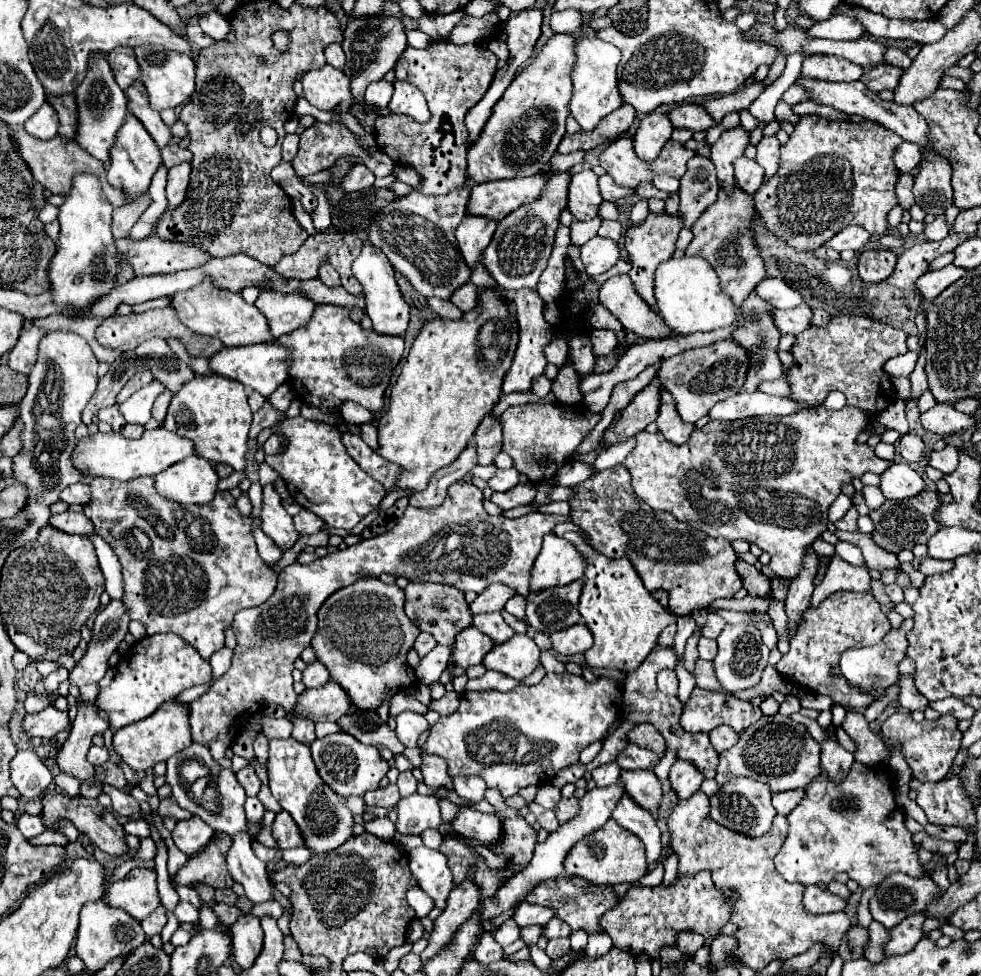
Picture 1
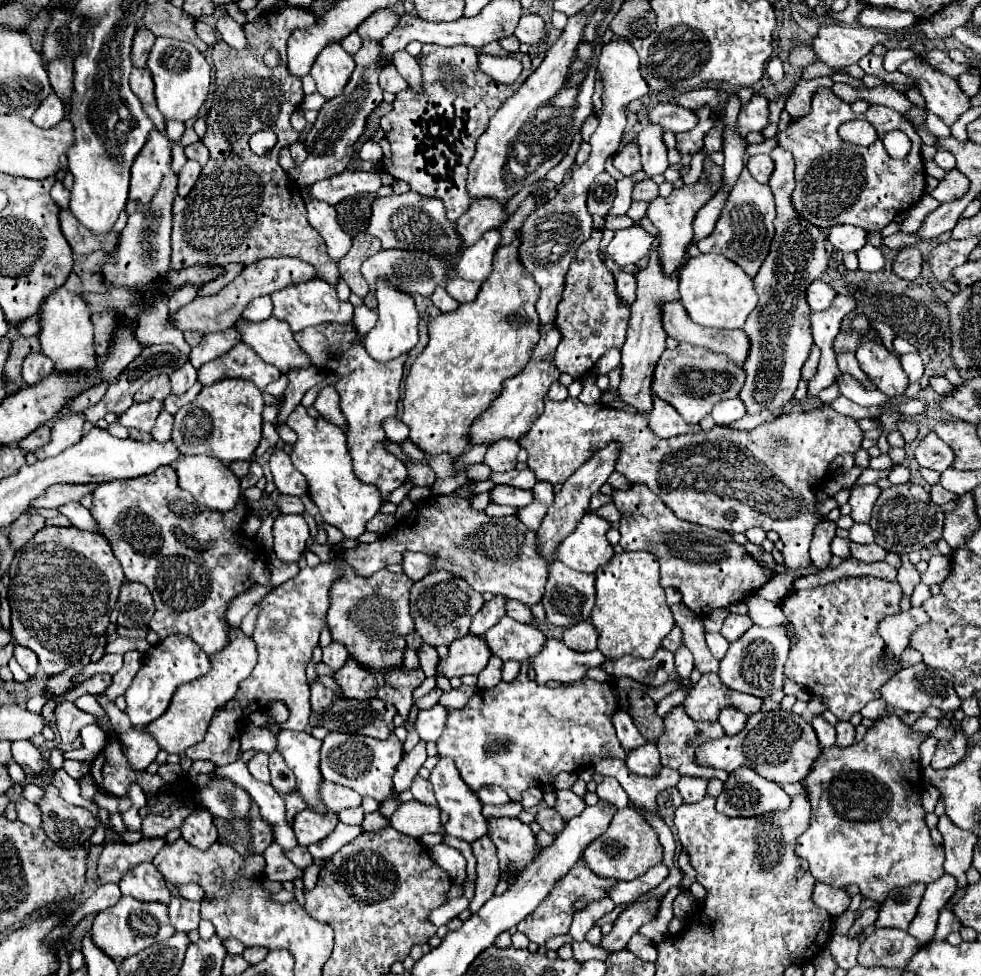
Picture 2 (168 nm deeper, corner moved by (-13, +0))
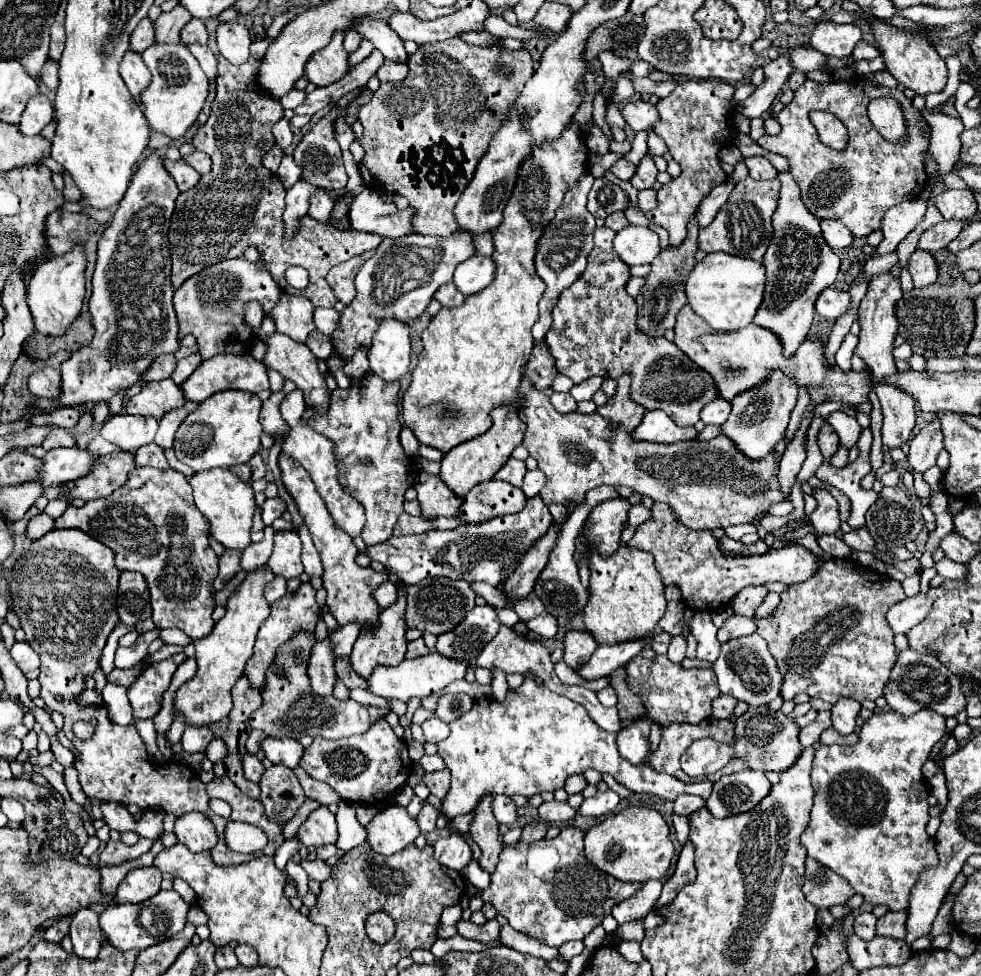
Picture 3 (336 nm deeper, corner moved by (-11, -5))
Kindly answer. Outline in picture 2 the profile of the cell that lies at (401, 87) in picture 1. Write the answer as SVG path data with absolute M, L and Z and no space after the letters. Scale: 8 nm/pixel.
M405 50L401 52L395 52L393 54L393 64L397 68L397 72L407 80L409 88L419 94L423 92L423 80L421 80L421 70L419 70L419 64L413 56L409 56Z

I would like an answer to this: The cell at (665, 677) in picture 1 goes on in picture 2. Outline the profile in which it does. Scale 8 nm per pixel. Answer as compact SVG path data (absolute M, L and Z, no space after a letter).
M685 646L675 652L675 670L681 680L689 678L693 672L693 656L691 656L691 652L687 652Z

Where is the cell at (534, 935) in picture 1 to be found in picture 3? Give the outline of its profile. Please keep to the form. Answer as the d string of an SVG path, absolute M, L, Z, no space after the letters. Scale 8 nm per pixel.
M565 827L561 829L559 837L547 841L537 841L533 845L505 845L497 863L497 869L491 875L491 885L481 893L483 901L491 903L497 913L501 913L509 925L533 939L539 939L545 945L561 947L567 941L573 939L585 939L601 921L605 915L611 913L611 909L623 901L629 899L633 893L637 893L643 883L623 883L605 871L599 871L591 861L587 861L583 853L583 831L577 831L577 827Z

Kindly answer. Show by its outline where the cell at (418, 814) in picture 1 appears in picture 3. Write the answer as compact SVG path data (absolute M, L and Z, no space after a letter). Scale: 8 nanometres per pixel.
M391 805L379 811L367 825L367 843L375 853L393 855L405 849L421 833L417 821L409 817L407 809L401 805Z

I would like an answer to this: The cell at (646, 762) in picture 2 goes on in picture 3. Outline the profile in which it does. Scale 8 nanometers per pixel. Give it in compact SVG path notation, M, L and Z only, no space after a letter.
M633 719L623 723L621 733L617 733L617 747L619 753L631 761L633 765L645 763L649 755L649 727L647 719Z

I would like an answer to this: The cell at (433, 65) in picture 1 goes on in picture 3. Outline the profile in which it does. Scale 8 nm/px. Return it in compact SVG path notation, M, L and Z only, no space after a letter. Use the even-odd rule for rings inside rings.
M447 39L441 43L421 45L409 61L409 75L403 83L381 83L373 93L373 99L359 107L359 121L363 125L365 137L357 139L365 149L365 157L359 163L359 173L369 189L383 193L399 193L407 197L409 205L415 209L411 231L433 237L447 237L457 231L453 221L453 207L459 201L459 195L473 179L477 163L485 155L489 141L507 121L509 111L513 109L521 89L535 73L535 63L529 51L507 51L497 47L477 47L461 39ZM499 65L513 69L509 77L497 73ZM371 141L379 145L373 147Z

